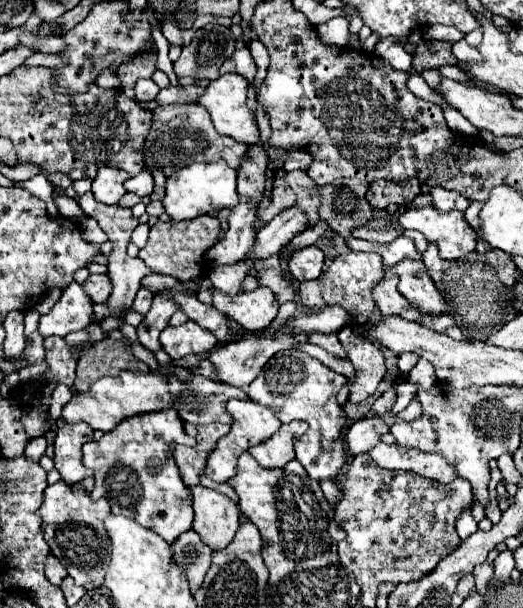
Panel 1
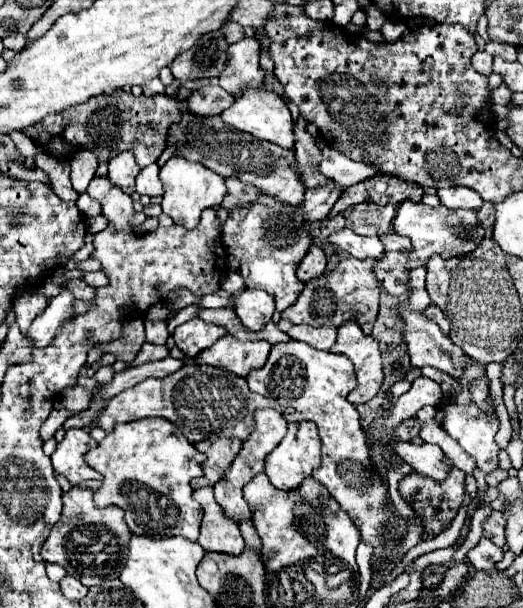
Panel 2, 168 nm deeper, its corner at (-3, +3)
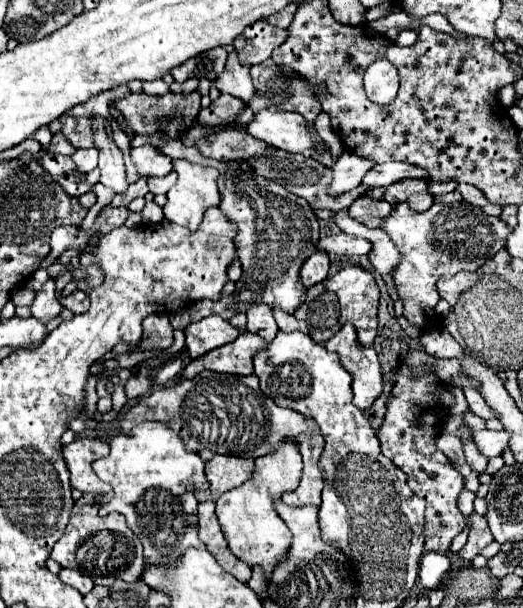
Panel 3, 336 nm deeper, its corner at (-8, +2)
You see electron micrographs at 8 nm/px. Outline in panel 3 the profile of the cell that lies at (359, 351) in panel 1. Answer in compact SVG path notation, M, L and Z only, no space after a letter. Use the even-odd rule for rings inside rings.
M345 323L341 331L325 343L325 347L327 351L335 351L341 365L353 375L353 405L357 405L361 411L369 409L383 391L381 361L375 347L361 345L355 327L349 323Z

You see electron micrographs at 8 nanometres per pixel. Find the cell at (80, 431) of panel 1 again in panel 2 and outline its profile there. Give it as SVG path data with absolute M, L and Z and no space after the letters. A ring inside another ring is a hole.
M72 428L66 432L64 440L58 442L52 458L54 470L70 480L70 484L80 484L84 480L102 480L102 476L84 462L84 454L96 448L98 442L84 428Z

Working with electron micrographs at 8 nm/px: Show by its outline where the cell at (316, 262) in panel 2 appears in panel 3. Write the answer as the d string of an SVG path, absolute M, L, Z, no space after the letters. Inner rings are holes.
M315 251L305 263L303 263L303 269L299 273L301 277L301 283L305 287L311 287L315 283L321 283L327 279L327 273L329 273L329 257L325 251Z

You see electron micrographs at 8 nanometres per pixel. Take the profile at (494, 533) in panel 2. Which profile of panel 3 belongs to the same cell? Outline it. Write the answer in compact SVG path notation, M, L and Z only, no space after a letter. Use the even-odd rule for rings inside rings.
M473 513L473 515L471 515L471 521L473 521L473 527L471 527L469 539L467 539L467 543L463 545L463 549L459 551L459 557L467 559L467 561L471 561L471 559L475 559L477 555L481 555L481 551L483 551L489 543L495 541L485 515Z

